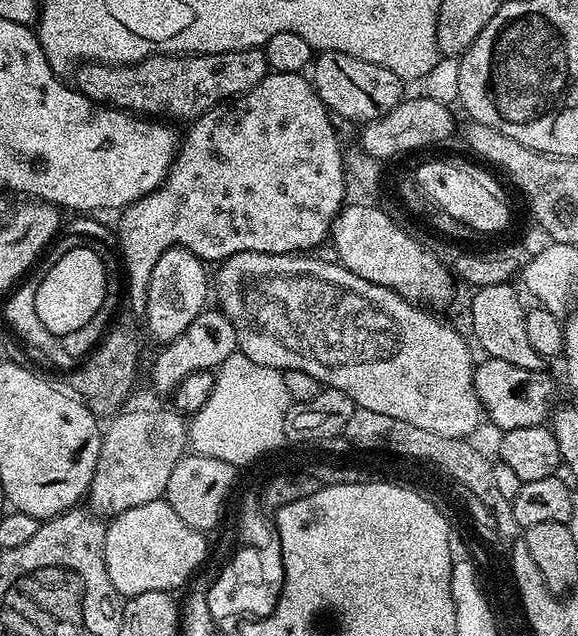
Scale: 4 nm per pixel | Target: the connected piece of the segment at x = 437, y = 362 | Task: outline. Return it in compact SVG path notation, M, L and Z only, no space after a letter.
M240 252L231 254L216 265L215 272L215 300L219 303L219 310L235 326L237 347L251 362L259 362L259 366L276 368L281 372L287 370L303 370L319 378L319 382L326 388L343 390L347 398L353 400L354 405L363 410L376 410L379 414L387 414L387 418L399 418L399 422L411 422L411 426L419 426L419 430L431 430L431 434L439 434L439 438L459 438L460 440L472 437L472 432L483 424L483 409L479 398L475 394L473 370L475 359L469 353L470 341L460 336L449 324L444 324L437 316L424 312L420 303L406 300L393 289L387 286L376 285L374 282L364 281L357 274L353 274L340 262L316 260L313 254L263 254L262 252Z

